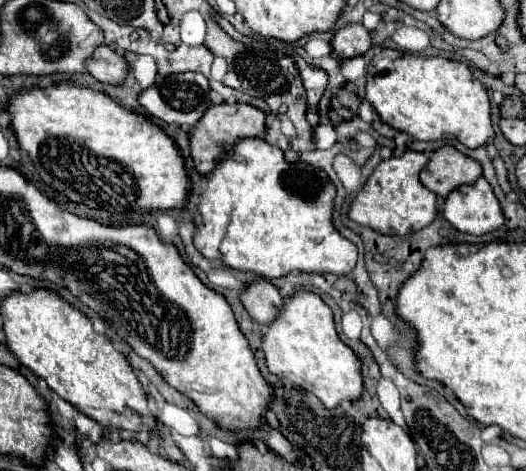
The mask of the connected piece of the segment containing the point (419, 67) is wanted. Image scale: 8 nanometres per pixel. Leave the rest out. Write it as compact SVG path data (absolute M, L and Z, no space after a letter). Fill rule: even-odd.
M382 48L372 64L368 66L368 82L366 82L366 98L374 104L374 110L380 114L384 122L388 122L392 128L406 132L408 136L422 140L422 142L434 142L434 140L448 140L456 138L468 148L478 148L494 142L494 128L490 118L490 96L488 90L480 84L480 80L474 78L468 64L446 60L446 58L424 58L408 52L398 52L390 48Z

